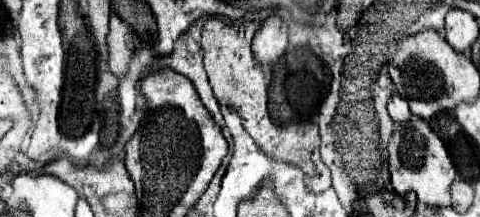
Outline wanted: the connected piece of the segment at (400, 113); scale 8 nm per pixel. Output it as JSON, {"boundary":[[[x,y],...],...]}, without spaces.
{"boundary":[[[392,93],[392,97],[388,99],[388,113],[394,123],[406,123],[410,119],[408,103],[398,93]]]}

